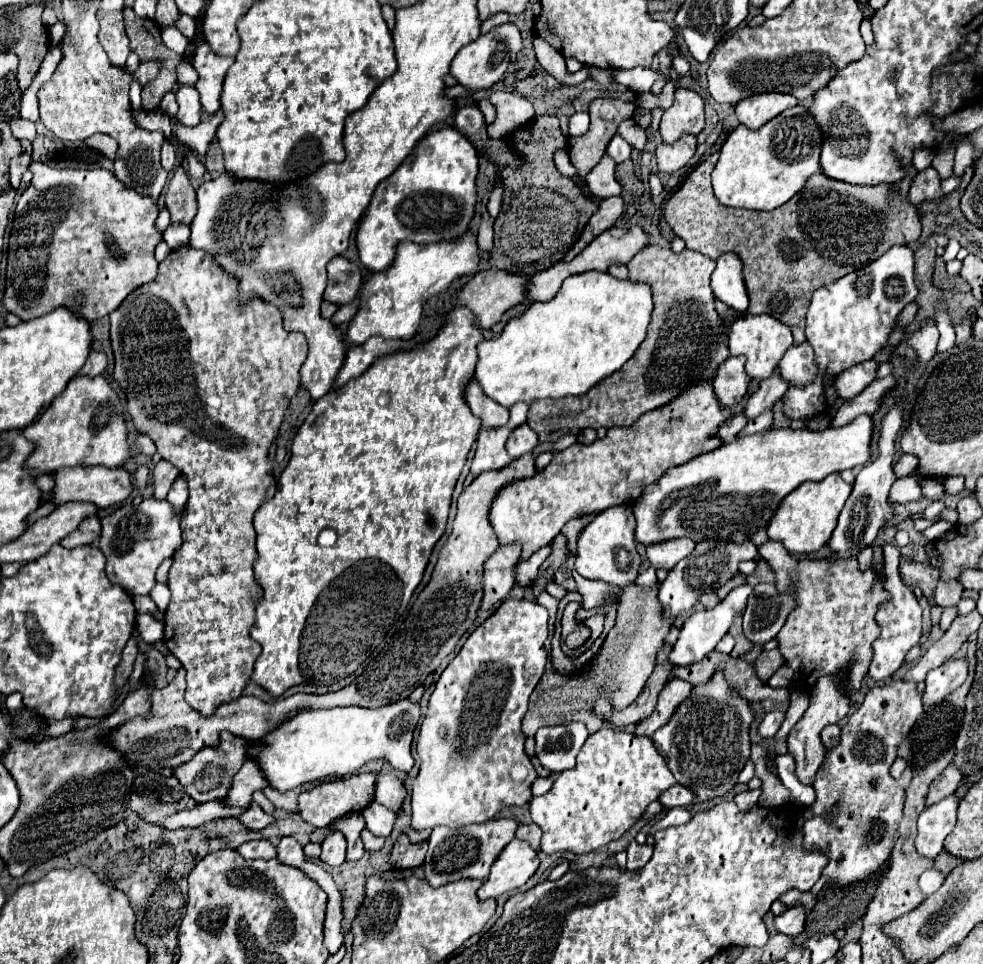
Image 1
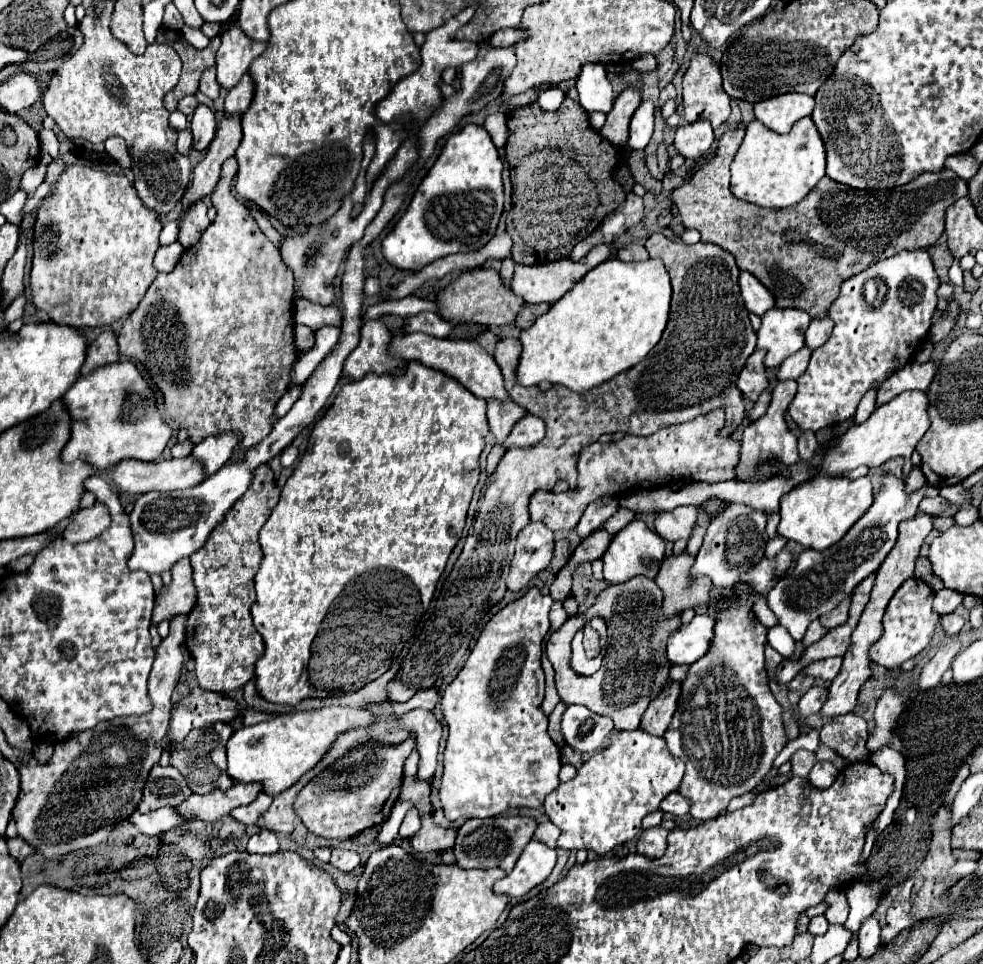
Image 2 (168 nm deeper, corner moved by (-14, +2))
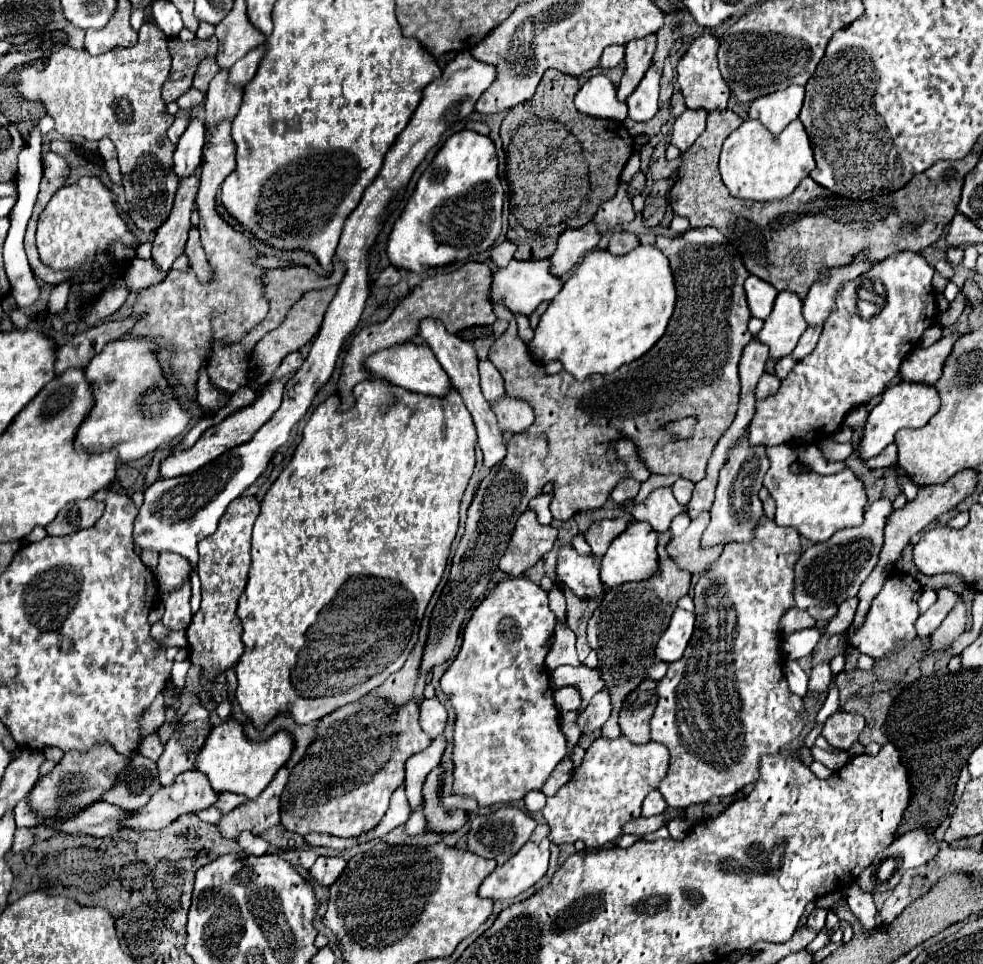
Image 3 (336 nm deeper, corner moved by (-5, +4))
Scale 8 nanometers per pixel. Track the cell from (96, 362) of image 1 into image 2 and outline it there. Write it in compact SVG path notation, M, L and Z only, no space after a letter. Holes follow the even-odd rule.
M104 330L94 342L88 344L86 348L86 360L82 364L80 374L90 374L94 368L112 364L118 360L118 340L112 330Z

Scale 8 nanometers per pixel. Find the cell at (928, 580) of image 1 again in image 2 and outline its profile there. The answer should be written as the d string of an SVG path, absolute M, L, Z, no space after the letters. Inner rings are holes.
M918 558L916 560L916 572L914 572L914 576L924 580L934 592L938 592L942 588L942 580L932 572L932 564L926 558Z

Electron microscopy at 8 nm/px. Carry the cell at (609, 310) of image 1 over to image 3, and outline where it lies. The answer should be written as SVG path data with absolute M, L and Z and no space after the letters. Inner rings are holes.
M639 246L625 256L613 256L607 250L593 250L583 258L575 274L563 284L563 290L541 316L533 340L527 342L527 350L539 364L559 360L563 370L577 380L585 380L591 374L613 374L623 364L641 358L663 336L669 316L673 314L673 304L675 286L669 260L655 246Z

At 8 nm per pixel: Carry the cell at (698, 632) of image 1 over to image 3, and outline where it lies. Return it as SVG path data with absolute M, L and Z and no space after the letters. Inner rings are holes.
M677 608L671 616L669 628L663 632L663 636L657 644L657 650L655 650L657 658L667 664L679 660L691 640L693 624L695 624L695 614Z

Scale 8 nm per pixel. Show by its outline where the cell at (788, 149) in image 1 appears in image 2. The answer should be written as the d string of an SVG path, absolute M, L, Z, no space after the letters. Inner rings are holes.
M810 118L798 120L790 134L776 134L762 122L752 120L732 160L732 194L744 202L764 208L788 208L798 204L826 174L824 142Z

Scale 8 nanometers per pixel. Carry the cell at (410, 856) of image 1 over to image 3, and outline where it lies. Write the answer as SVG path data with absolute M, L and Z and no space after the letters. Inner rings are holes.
M435 768L429 772L429 776L423 782L423 812L427 816L427 830L447 834L457 832L467 822L467 814L461 810L445 812L439 806L439 782L441 782L441 768Z

